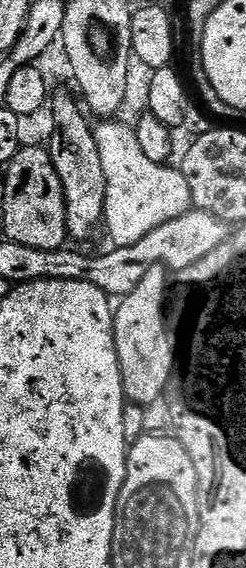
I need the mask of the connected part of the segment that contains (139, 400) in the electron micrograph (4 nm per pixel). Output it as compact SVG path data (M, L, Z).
M160 264L149 269L144 279L136 283L136 291L121 298L114 311L116 355L120 359L120 375L124 383L126 400L131 405L145 407L160 396L167 395L176 373L176 341L173 336L170 338L170 329L166 326L166 293L168 297L168 270L165 265Z

